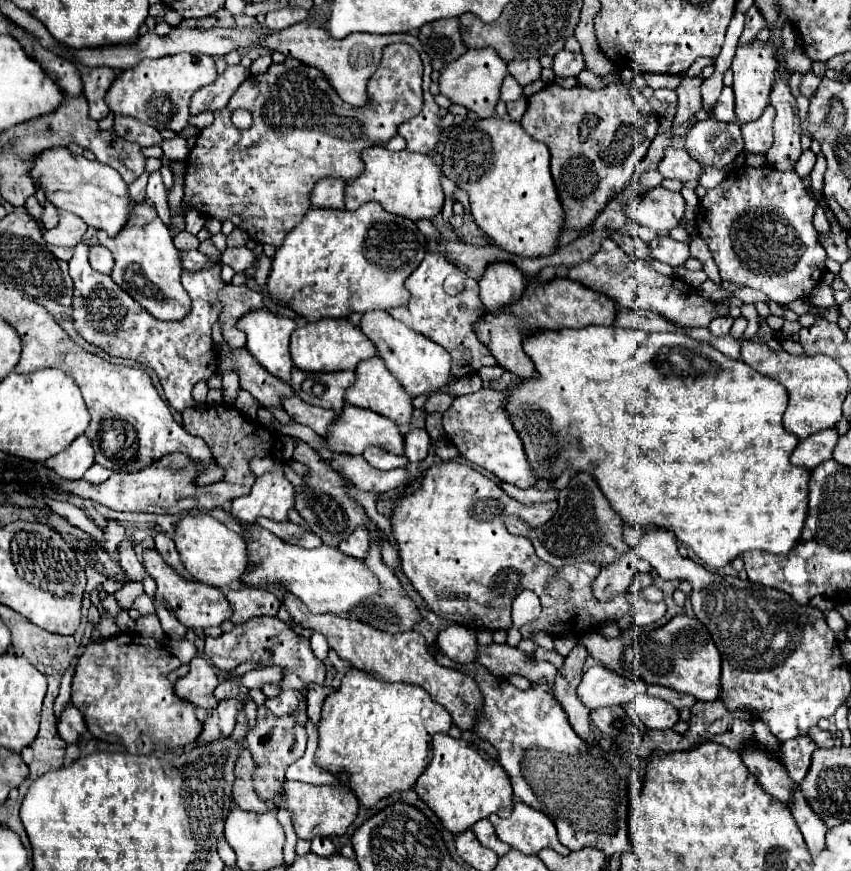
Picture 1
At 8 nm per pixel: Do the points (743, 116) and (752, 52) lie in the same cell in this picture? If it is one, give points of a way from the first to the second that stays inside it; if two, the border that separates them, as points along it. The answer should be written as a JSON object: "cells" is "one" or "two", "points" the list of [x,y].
{"cells":"one","points":[[748,97]]}

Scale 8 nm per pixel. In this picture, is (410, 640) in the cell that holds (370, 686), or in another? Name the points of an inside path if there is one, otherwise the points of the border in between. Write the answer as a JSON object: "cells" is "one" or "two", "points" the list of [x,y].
{"cells":"two","points":[[350,666],[374,673],[374,676],[386,682],[404,681],[408,684],[420,685],[431,695],[435,703],[442,705],[451,715]]}

